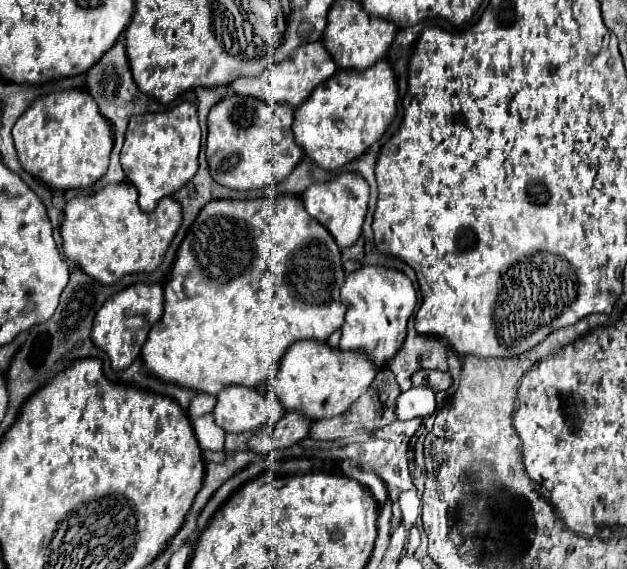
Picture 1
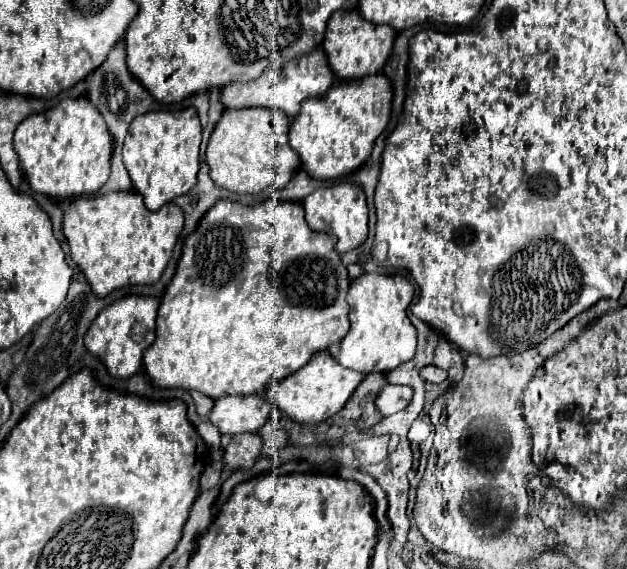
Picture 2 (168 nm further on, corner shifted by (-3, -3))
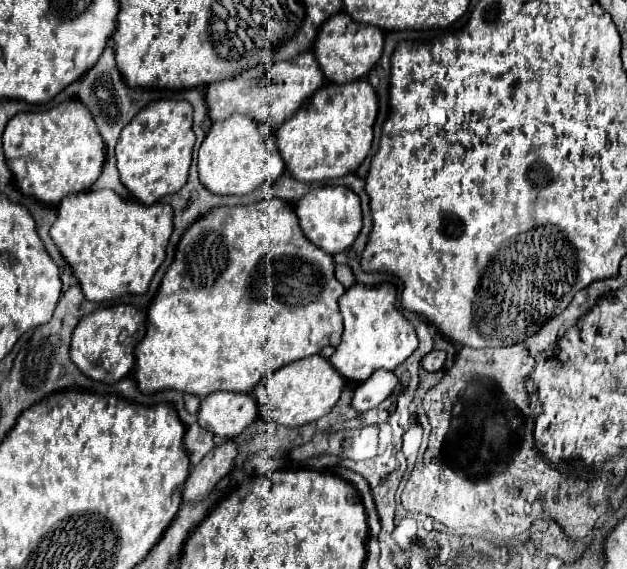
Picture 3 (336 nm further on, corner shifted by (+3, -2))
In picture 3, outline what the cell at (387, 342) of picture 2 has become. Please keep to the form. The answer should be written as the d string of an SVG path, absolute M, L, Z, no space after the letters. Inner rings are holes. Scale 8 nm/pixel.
M355 283L339 299L339 309L343 315L343 339L335 353L329 357L331 365L347 379L361 383L377 369L393 371L401 365L415 349L417 335L413 325L397 311L397 289L391 283L381 283L375 287Z

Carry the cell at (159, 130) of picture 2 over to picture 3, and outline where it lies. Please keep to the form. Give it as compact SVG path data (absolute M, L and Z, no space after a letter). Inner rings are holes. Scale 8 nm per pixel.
M169 99L169 101L149 103L149 107L139 111L137 119L133 119L133 123L129 123L129 127L123 127L121 139L117 141L117 147L115 147L117 169L119 169L123 185L143 205L153 205L161 197L179 191L187 183L189 165L191 165L191 151L193 151L193 143L195 143L195 135L191 129L191 117L193 117L193 107L187 101Z

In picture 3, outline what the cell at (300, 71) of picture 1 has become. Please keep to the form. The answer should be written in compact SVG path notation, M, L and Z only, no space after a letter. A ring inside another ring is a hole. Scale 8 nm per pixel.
M303 51L297 57L281 63L271 65L257 65L253 69L243 71L241 75L225 81L211 83L207 87L207 107L211 121L227 119L233 113L243 113L259 123L275 123L281 125L285 119L289 119L313 91L317 91L325 83L323 71L313 55L313 51Z

